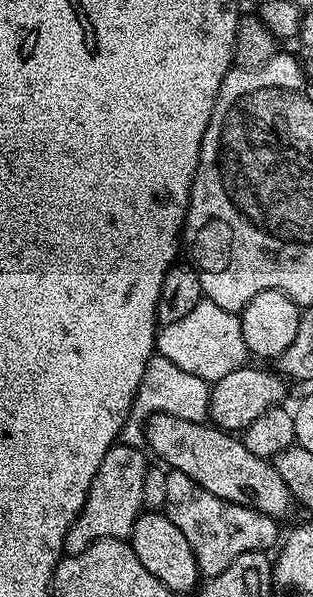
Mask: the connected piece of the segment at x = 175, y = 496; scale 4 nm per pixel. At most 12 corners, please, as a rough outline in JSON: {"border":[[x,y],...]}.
{"border":[[170,470],[164,514],[209,578],[279,543],[279,521]]}

